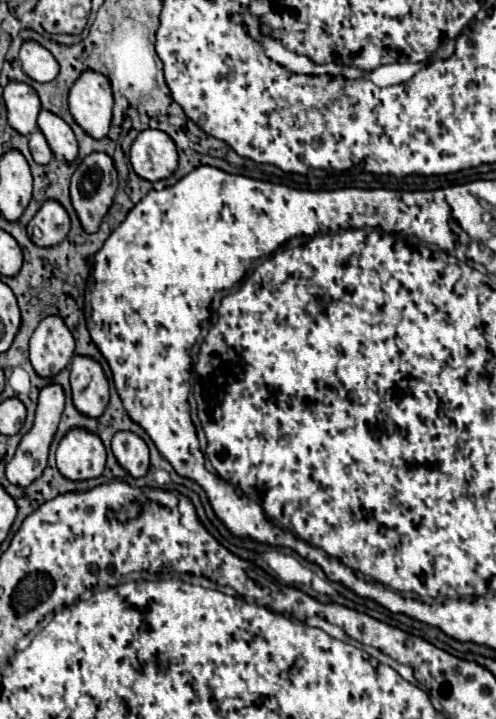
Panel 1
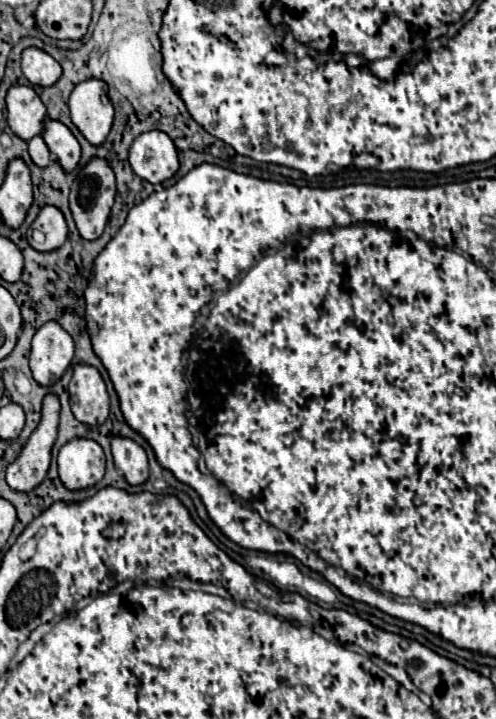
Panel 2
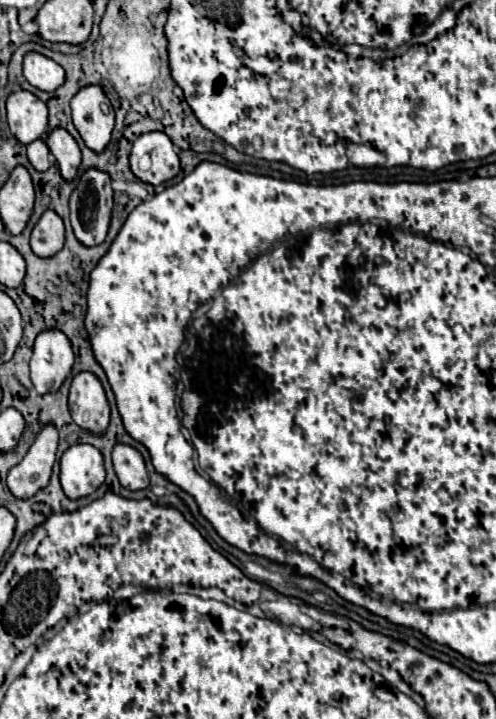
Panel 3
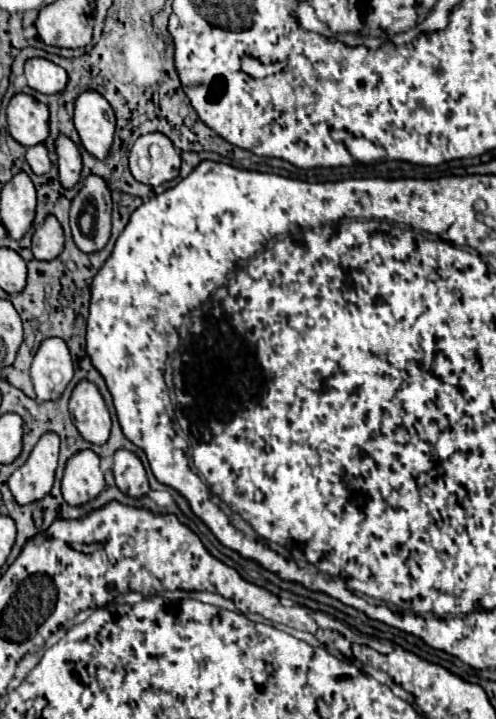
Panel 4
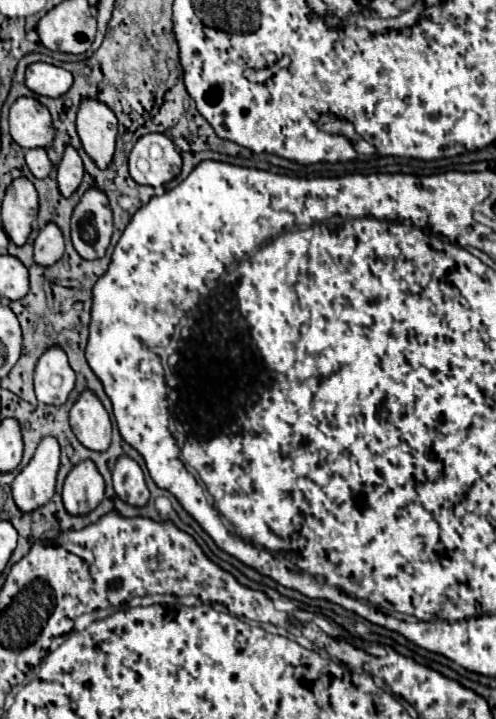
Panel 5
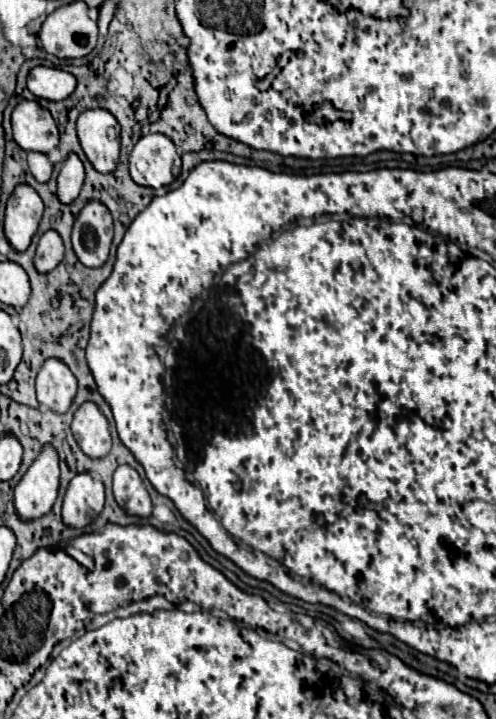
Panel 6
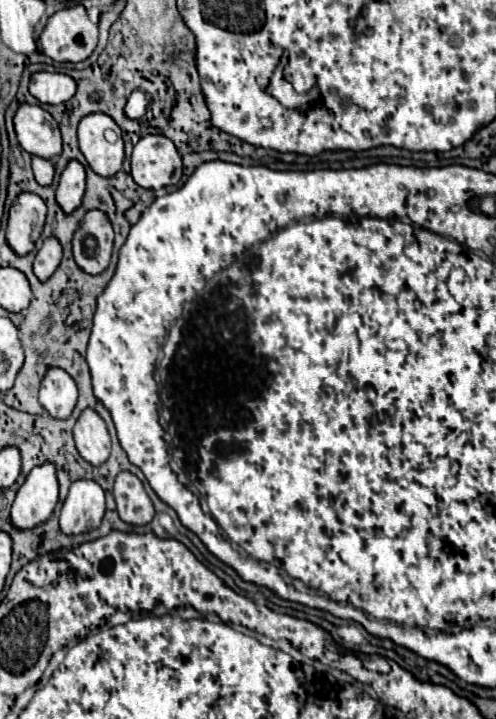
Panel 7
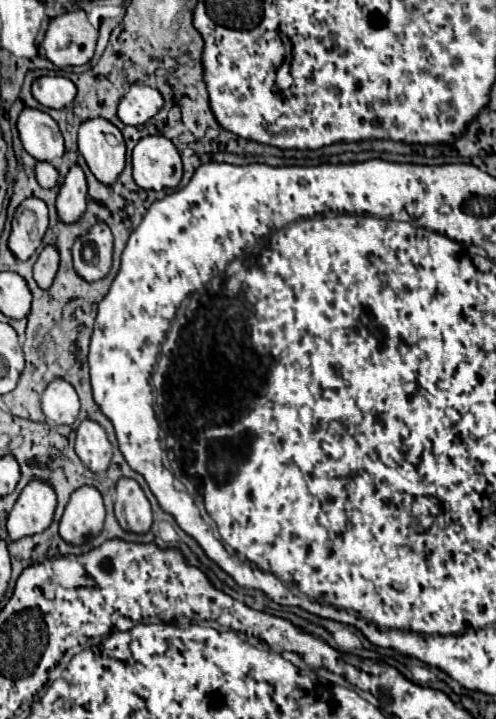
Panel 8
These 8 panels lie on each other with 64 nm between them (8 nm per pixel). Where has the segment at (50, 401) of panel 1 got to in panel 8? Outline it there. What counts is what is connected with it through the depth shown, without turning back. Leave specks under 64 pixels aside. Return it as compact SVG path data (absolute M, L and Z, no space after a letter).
M32 480L32 484L28 484L22 490L18 502L14 504L8 516L6 530L10 542L44 532L52 524L54 508L56 508L54 490L40 480Z

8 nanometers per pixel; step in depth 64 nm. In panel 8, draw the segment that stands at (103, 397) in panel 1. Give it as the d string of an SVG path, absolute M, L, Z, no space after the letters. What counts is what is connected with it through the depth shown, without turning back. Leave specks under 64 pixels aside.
M80 422L76 430L76 454L90 472L98 476L106 474L112 460L112 446L106 438L104 428L98 422Z

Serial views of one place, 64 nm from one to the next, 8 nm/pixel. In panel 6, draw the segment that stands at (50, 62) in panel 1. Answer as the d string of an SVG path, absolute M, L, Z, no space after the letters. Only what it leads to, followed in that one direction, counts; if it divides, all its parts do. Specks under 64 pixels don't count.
M36 66L28 74L28 90L36 98L44 98L50 102L66 100L76 88L76 78L70 72L58 68Z

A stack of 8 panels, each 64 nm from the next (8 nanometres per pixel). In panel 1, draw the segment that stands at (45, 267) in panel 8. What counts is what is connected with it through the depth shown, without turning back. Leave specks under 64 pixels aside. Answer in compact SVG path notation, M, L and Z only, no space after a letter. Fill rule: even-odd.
M54 200L44 202L38 214L28 224L28 236L40 248L50 248L60 244L66 238L68 230L70 230L70 218L66 210ZM34 230L40 230L40 238L34 236Z

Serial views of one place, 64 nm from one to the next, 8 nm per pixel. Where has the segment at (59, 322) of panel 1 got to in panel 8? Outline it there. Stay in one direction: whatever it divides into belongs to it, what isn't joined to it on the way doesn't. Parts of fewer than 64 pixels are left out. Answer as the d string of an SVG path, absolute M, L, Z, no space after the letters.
M54 380L42 396L42 412L52 424L74 424L80 412L80 402L74 388L64 380Z

